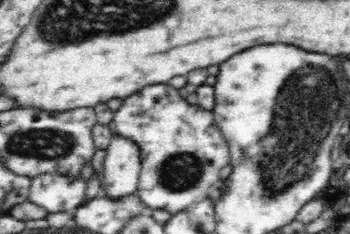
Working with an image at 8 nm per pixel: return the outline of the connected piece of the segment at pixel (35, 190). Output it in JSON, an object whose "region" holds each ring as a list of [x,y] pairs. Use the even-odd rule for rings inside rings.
{"region":[[[47,172],[33,177],[28,199],[48,213],[69,211],[79,206],[87,191],[85,179],[78,176]]]}

